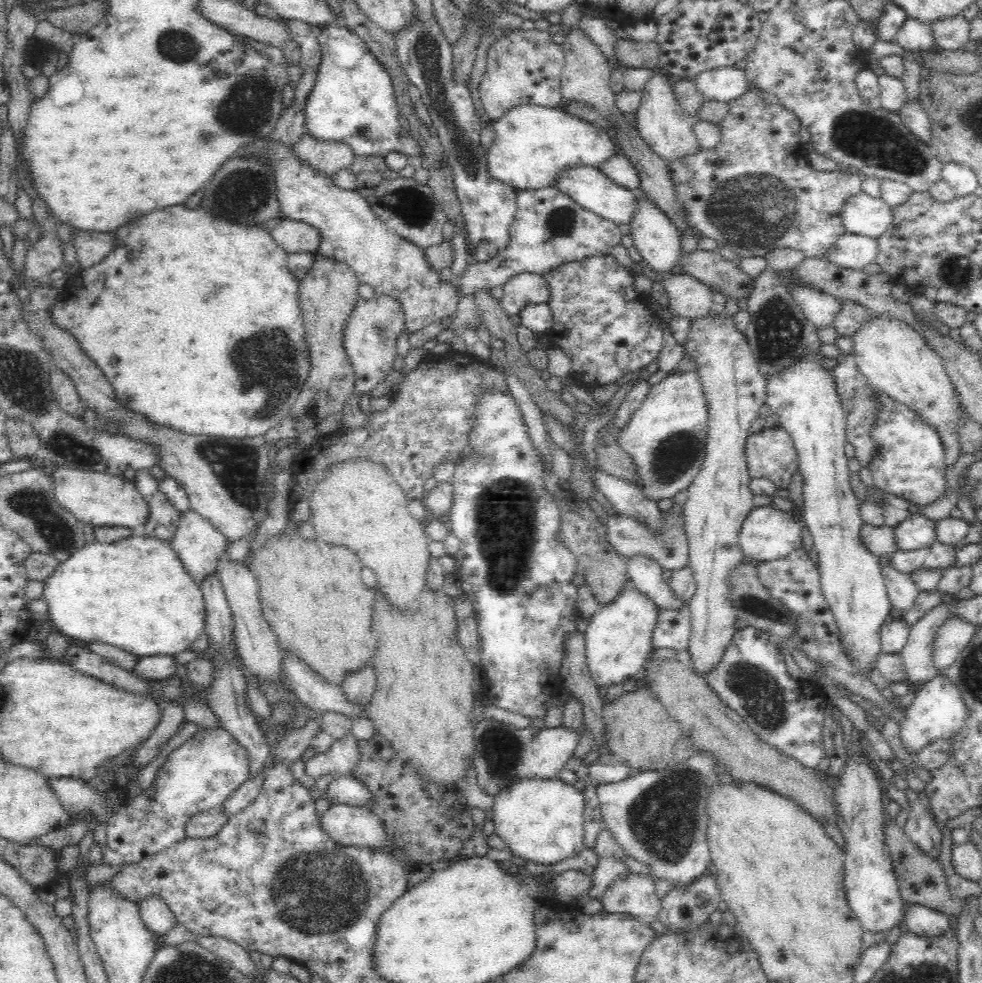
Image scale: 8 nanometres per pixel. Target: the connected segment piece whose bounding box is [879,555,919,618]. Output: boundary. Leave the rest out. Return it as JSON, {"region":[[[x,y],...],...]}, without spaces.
{"region":[[[890,555],[883,556],[879,558],[879,561],[886,595],[888,595],[888,601],[892,605],[892,614],[899,618],[902,614],[906,614],[910,609],[913,609],[919,590],[916,588],[914,581],[908,577],[908,573],[902,573],[888,565],[890,558]]]}

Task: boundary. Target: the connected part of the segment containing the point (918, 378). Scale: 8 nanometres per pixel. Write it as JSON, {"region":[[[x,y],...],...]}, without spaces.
{"region":[[[871,314],[864,326],[854,334],[852,352],[860,372],[868,379],[874,392],[880,391],[916,411],[922,421],[934,426],[944,447],[946,464],[952,466],[961,455],[957,428],[966,420],[961,399],[945,371],[943,359],[938,356],[902,318]]]}

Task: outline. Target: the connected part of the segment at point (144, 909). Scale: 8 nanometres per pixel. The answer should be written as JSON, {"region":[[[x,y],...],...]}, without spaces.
{"region":[[[148,897],[138,903],[144,926],[161,941],[176,926],[174,913],[164,905],[162,897]]]}

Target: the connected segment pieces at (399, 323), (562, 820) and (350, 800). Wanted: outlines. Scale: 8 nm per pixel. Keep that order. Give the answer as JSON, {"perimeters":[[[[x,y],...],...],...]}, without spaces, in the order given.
{"perimeters":[[[[375,295],[370,300],[360,298],[345,328],[343,349],[355,372],[355,390],[358,394],[369,393],[393,370],[392,364],[397,356],[397,339],[405,328],[402,304],[398,298],[390,295]]],[[[532,777],[532,778],[518,778],[515,782],[512,782],[506,789],[503,789],[501,792],[498,792],[494,796],[494,805],[491,810],[494,813],[494,817],[492,822],[495,826],[495,834],[500,836],[504,842],[507,844],[507,848],[512,851],[513,855],[522,856],[529,863],[530,867],[539,867],[542,865],[554,864],[554,862],[560,862],[560,860],[566,860],[566,858],[570,858],[572,856],[576,856],[584,845],[583,836],[584,836],[584,796],[582,795],[582,791],[576,789],[574,784],[564,783],[562,779],[559,777],[554,778],[540,778],[540,777]]],[[[348,774],[335,777],[324,795],[326,798],[330,798],[332,805],[344,803],[349,806],[364,806],[368,809],[375,799],[363,782]]]]}

